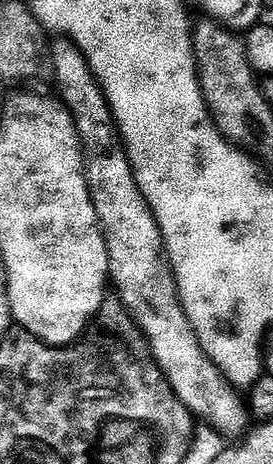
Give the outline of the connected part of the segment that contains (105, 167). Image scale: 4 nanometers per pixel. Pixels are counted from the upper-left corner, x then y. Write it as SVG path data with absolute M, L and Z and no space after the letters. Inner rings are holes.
M67 38L56 41L50 48L50 72L56 75L59 99L72 113L83 147L87 149L84 173L96 218L104 233L108 274L114 288L116 284L115 295L124 304L133 322L150 334L148 344L156 364L192 415L200 420L209 420L224 436L243 437L250 421L245 401L240 401L241 393L228 383L217 364L202 350L186 318L176 292L172 265L164 251L160 227L146 198L142 198L142 190L138 190L128 151L118 146L121 143L120 133L116 130L116 120L108 99L78 45Z

